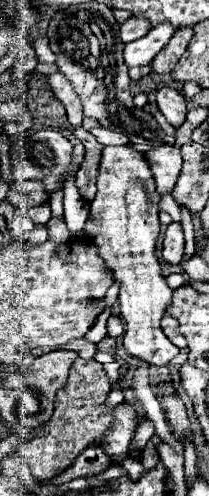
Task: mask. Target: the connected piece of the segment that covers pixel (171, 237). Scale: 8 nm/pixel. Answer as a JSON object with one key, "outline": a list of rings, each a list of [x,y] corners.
{"outline":[[[173,222],[169,224],[167,232],[165,232],[165,240],[163,240],[163,260],[169,264],[179,264],[183,260],[183,230],[181,224]]]}

